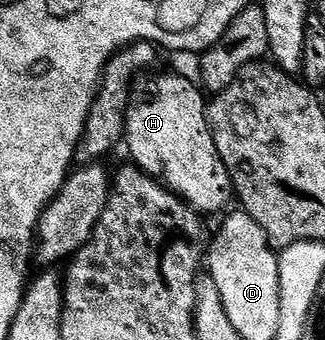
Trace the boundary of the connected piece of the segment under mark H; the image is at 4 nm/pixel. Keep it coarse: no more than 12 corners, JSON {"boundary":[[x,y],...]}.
{"boundary":[[165,73],[132,90],[132,164],[202,215],[233,179],[206,94]]}

